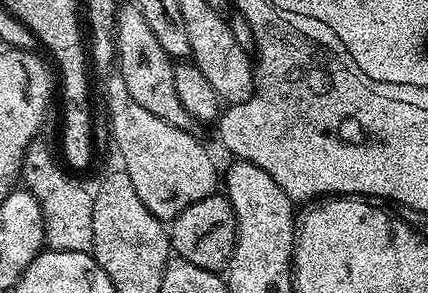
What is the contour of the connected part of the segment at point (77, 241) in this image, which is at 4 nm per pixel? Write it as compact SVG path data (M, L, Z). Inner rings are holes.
M39 133L26 149L25 158L22 161L21 181L23 187L33 195L41 206L45 243L53 250L89 253L93 249L93 193L89 189L86 190L76 179L72 178L74 176L71 173L61 166L55 156L55 137L53 140L46 133Z

